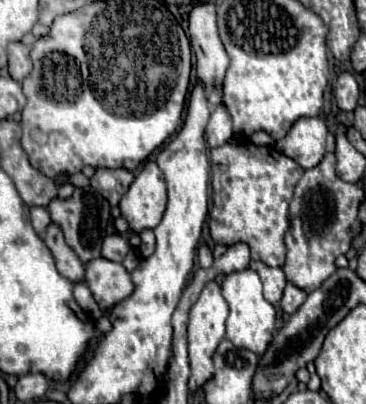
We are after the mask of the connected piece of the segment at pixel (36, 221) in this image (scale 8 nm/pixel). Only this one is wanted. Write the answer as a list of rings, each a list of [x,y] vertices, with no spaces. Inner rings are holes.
[[[41,206],[31,208],[31,224],[39,234],[49,226],[49,222],[51,222],[51,218],[49,218],[47,208],[41,208]]]

